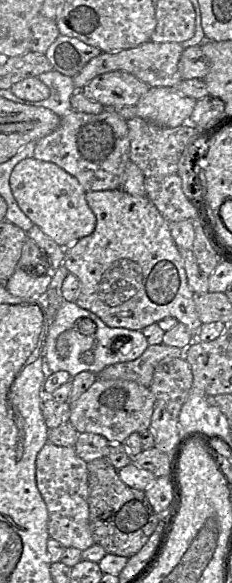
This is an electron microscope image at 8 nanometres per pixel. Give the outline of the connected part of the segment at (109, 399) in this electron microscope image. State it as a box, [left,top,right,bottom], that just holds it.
[69,378,155,443]

